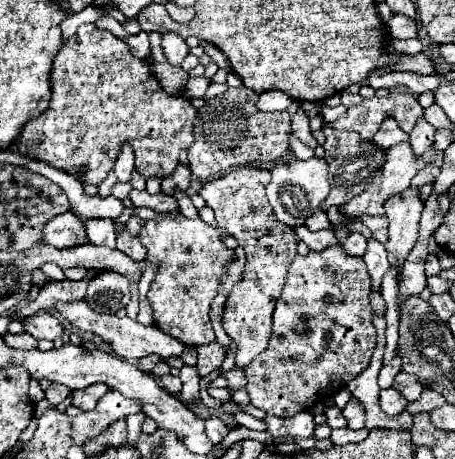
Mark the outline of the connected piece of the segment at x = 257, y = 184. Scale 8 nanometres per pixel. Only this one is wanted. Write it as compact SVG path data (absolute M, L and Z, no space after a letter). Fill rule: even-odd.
M244 166L228 172L222 178L210 180L200 188L206 206L216 212L216 222L222 230L232 234L246 252L246 266L240 282L234 284L226 298L222 322L226 334L238 344L236 366L248 366L266 346L272 334L272 312L282 294L286 270L296 256L296 234L292 228L276 222L272 206L266 198L266 184L270 172L256 166Z

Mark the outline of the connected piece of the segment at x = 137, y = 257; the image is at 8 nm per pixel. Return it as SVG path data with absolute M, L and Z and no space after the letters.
M126 230L122 234L118 234L116 248L120 252L124 252L126 256L130 256L134 262L142 262L146 258L146 250L144 250L142 242L136 236L130 236Z

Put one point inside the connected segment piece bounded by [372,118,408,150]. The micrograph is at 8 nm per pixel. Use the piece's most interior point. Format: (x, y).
(390, 133)

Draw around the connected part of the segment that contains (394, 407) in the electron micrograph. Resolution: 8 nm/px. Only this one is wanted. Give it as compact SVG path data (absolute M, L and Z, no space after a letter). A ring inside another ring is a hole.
M388 388L388 390L380 392L380 406L388 416L400 414L406 408L406 404L408 404L408 400L404 396L400 396L394 388Z

